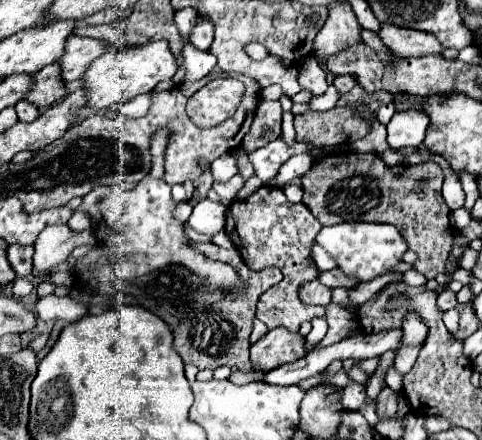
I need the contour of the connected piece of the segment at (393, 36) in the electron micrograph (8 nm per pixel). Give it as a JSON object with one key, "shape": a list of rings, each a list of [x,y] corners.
{"shape":[[[381,23],[381,29],[377,35],[383,41],[383,45],[387,45],[393,53],[397,53],[401,57],[421,57],[421,55],[431,55],[431,53],[443,51],[443,47],[439,45],[439,41],[433,35],[415,31],[415,29]]]}

